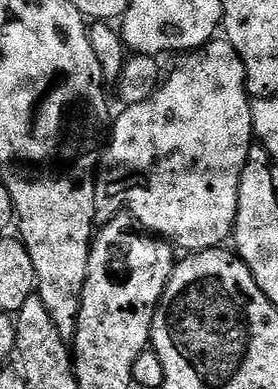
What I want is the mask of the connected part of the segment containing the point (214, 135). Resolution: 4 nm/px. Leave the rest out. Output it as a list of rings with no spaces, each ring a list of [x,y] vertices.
[[[211,41],[205,47],[199,47],[196,51],[183,54],[178,63],[178,68],[170,76],[163,78],[159,82],[156,90],[144,101],[131,103],[121,108],[118,120],[114,123],[114,128],[109,128],[110,139],[105,144],[104,154],[100,159],[100,166],[96,172],[94,181],[94,192],[96,193],[96,209],[94,218],[99,224],[105,225],[112,219],[117,219],[123,213],[121,211],[131,211],[145,230],[150,233],[157,233],[161,238],[171,244],[183,247],[183,252],[193,253],[196,251],[207,251],[213,247],[222,247],[223,244],[234,234],[234,222],[236,221],[236,209],[238,208],[238,194],[240,193],[240,177],[246,162],[250,160],[252,150],[252,140],[254,134],[254,118],[252,117],[252,99],[246,89],[245,67],[241,57],[237,55],[236,49],[227,41]]]

